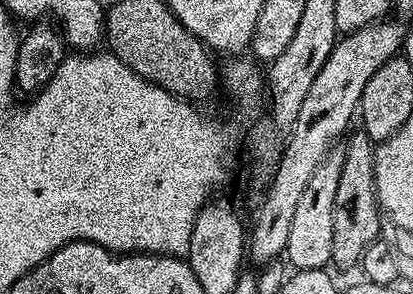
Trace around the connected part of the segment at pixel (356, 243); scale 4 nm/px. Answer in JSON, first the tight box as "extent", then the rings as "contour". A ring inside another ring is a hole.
{"extent":[332,131,382,264],"contour":[[[355,131],[354,137],[349,137],[350,144],[345,145],[346,157],[344,170],[340,170],[340,186],[336,190],[336,203],[332,206],[332,261],[337,264],[354,264],[361,261],[364,250],[372,246],[372,242],[382,234],[378,195],[374,189],[374,150],[375,145],[366,137],[365,132]]]}

